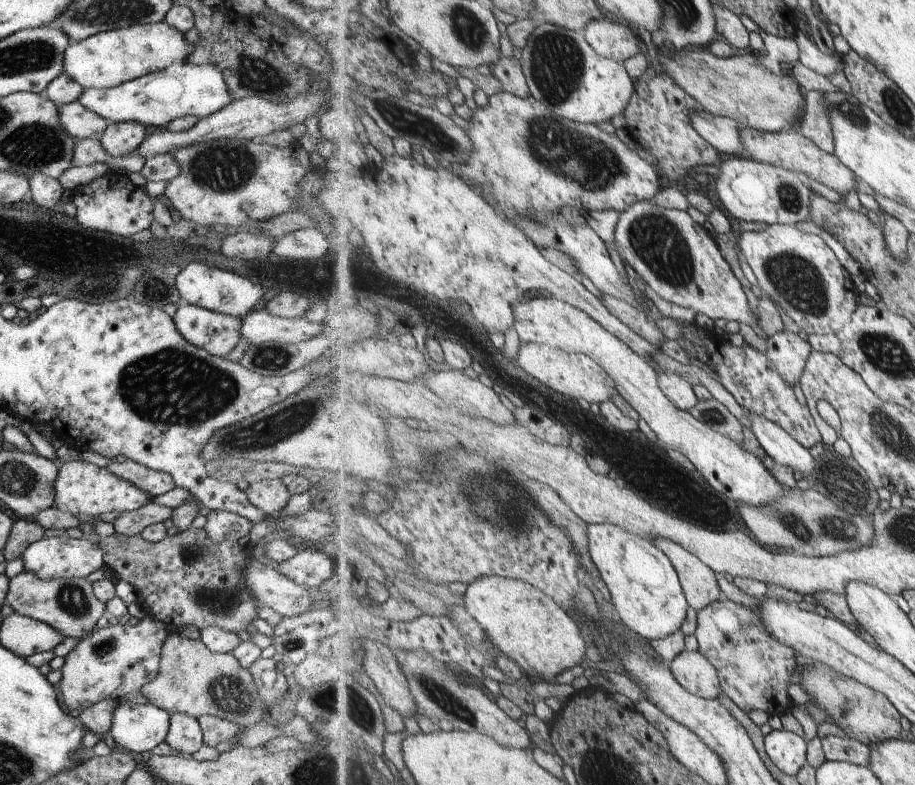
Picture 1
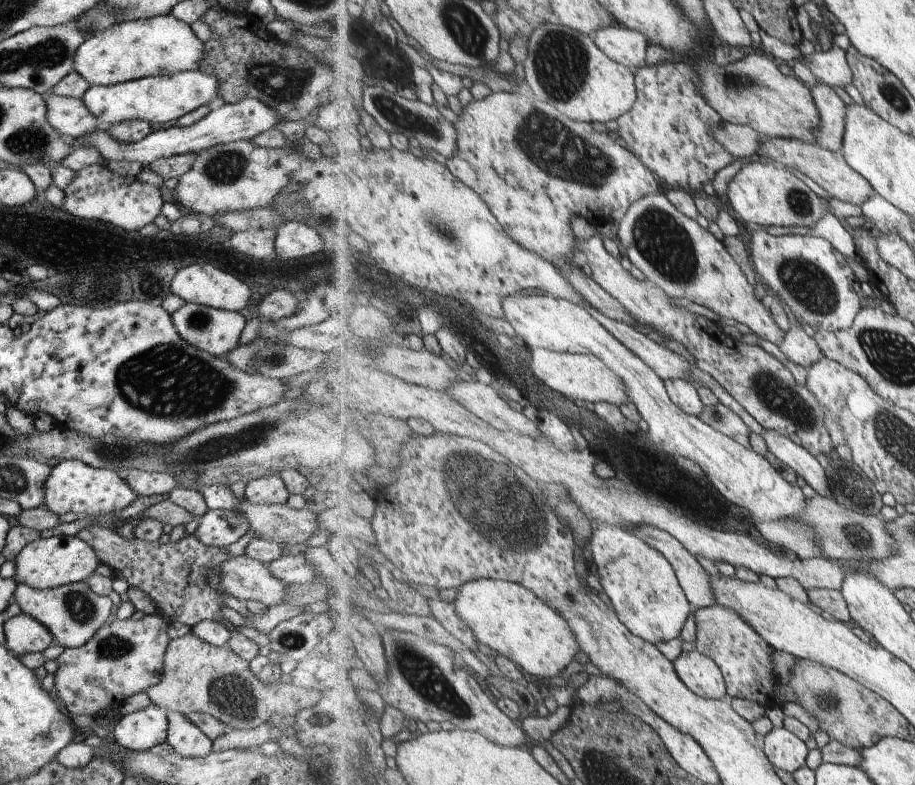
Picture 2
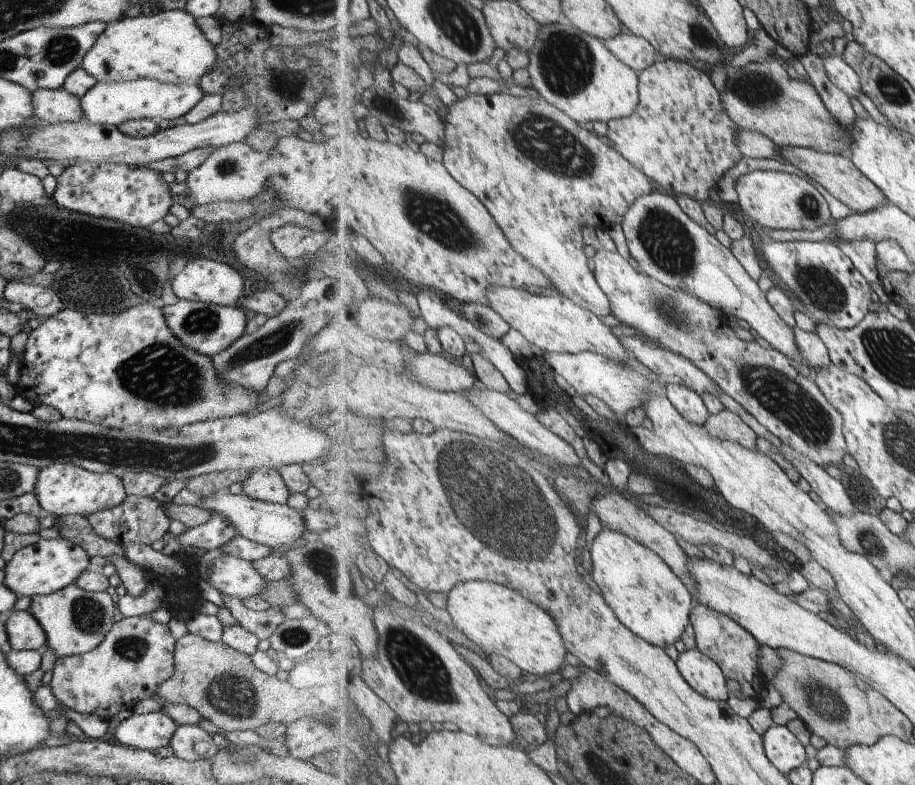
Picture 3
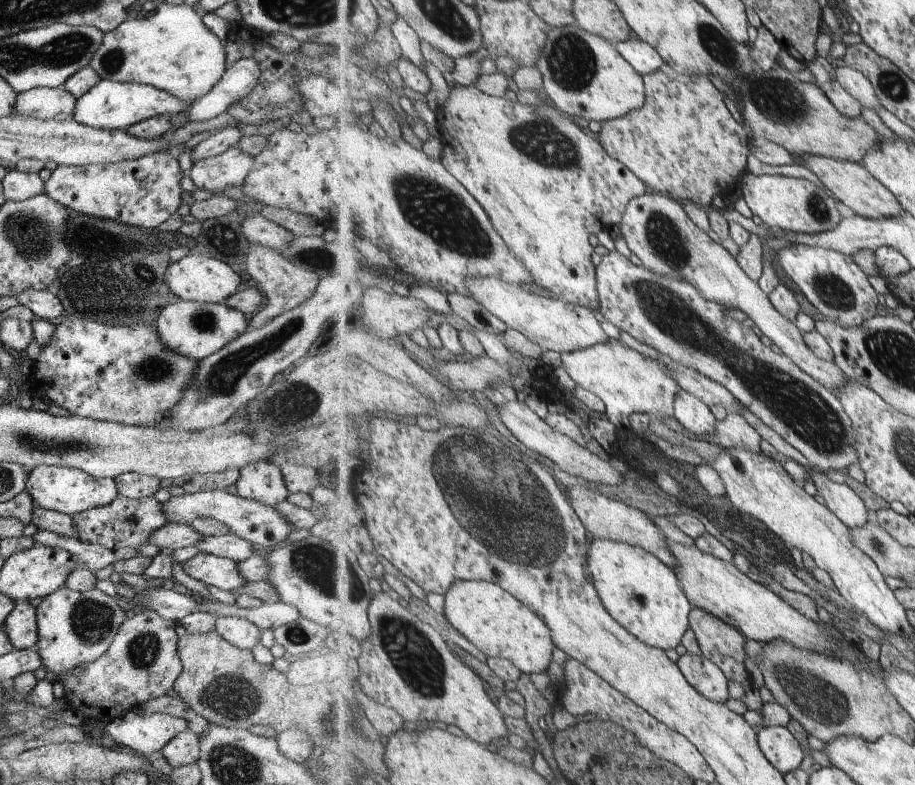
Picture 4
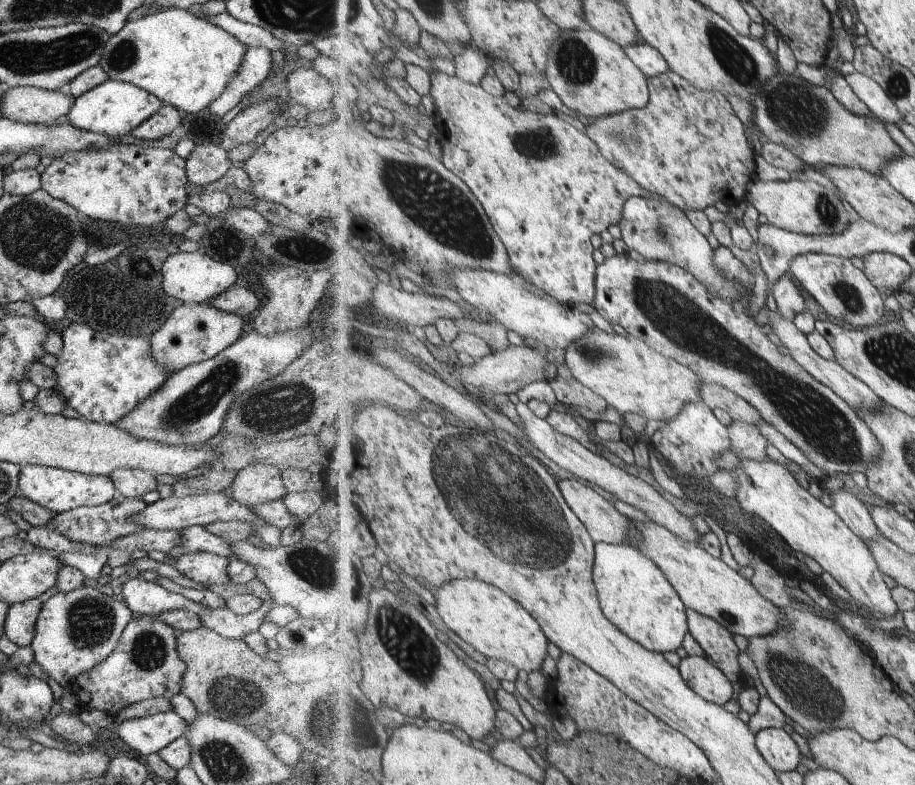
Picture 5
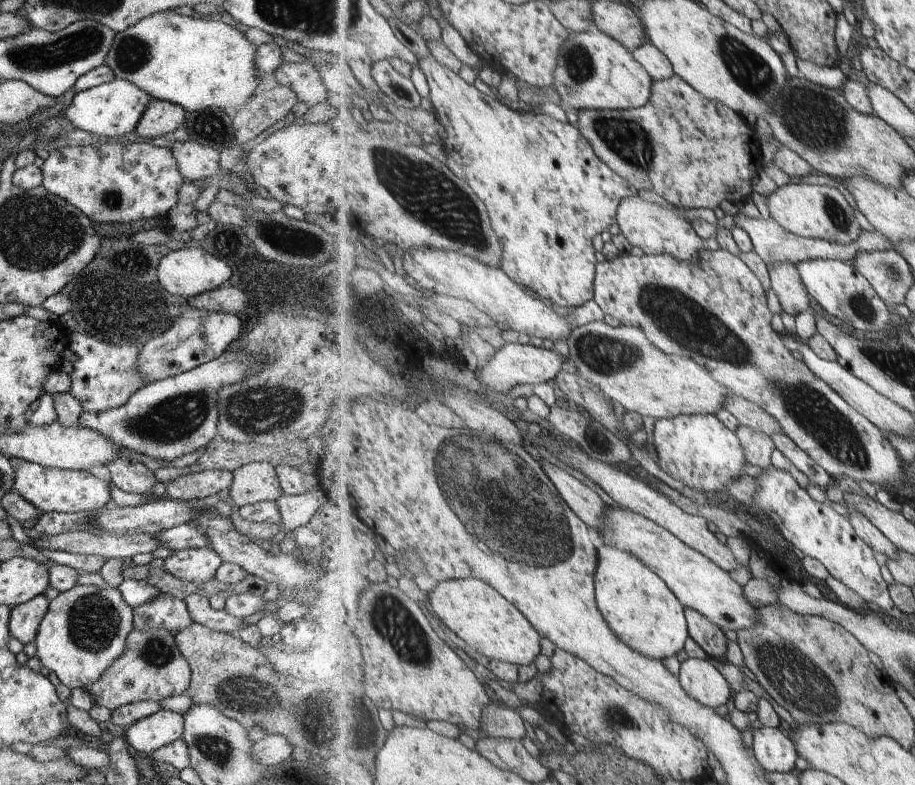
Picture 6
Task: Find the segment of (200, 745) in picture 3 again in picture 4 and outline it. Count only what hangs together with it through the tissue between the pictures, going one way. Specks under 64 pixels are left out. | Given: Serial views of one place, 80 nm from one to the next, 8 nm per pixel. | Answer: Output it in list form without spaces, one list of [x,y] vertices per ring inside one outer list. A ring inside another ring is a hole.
[[[187,729],[171,738],[160,751],[171,767],[195,764],[198,757],[198,735]]]

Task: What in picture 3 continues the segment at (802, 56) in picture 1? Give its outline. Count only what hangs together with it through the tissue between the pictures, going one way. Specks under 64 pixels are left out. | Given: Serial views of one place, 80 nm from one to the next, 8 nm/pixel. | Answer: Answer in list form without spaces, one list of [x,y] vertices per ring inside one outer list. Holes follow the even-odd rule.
[[[843,37],[835,38],[832,43],[835,49],[834,54],[822,59],[830,79],[849,96],[865,94],[859,73],[843,58],[849,43]]]

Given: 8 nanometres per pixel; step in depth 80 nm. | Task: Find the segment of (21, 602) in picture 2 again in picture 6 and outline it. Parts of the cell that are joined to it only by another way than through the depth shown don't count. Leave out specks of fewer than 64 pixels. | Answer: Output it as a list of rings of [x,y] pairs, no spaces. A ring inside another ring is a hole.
[[[94,581],[90,585],[75,585],[49,601],[39,623],[34,641],[36,656],[47,671],[53,672],[70,690],[92,685],[126,649],[127,635],[132,631],[132,608],[121,598],[118,589],[109,589]]]

